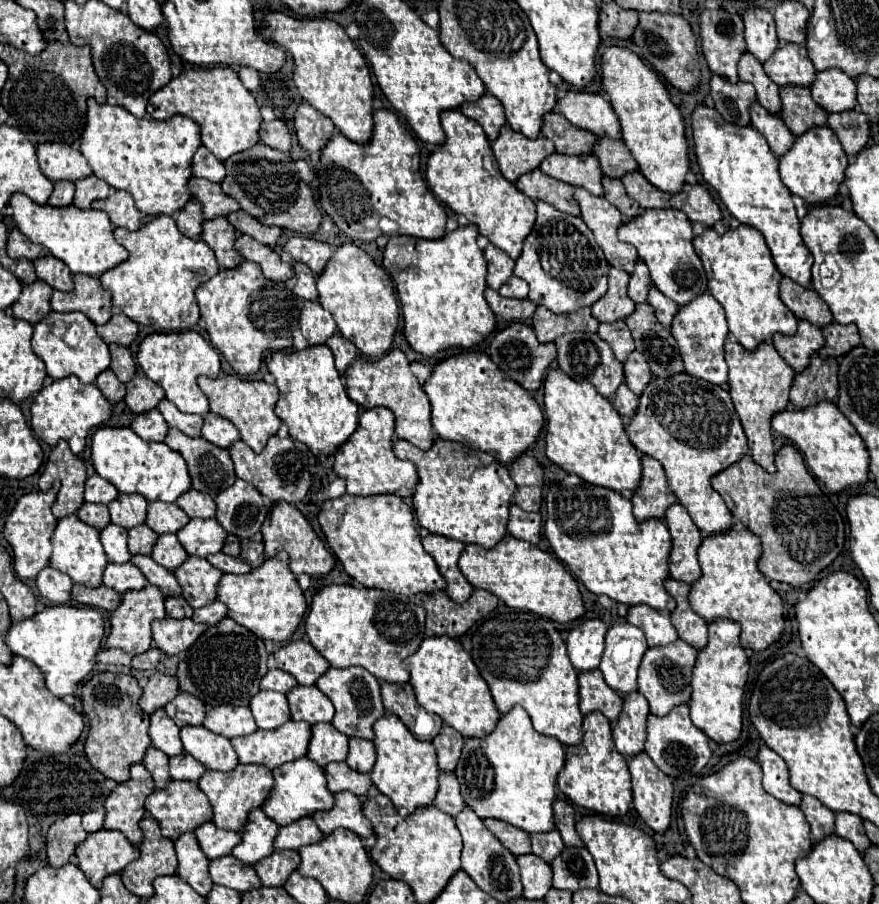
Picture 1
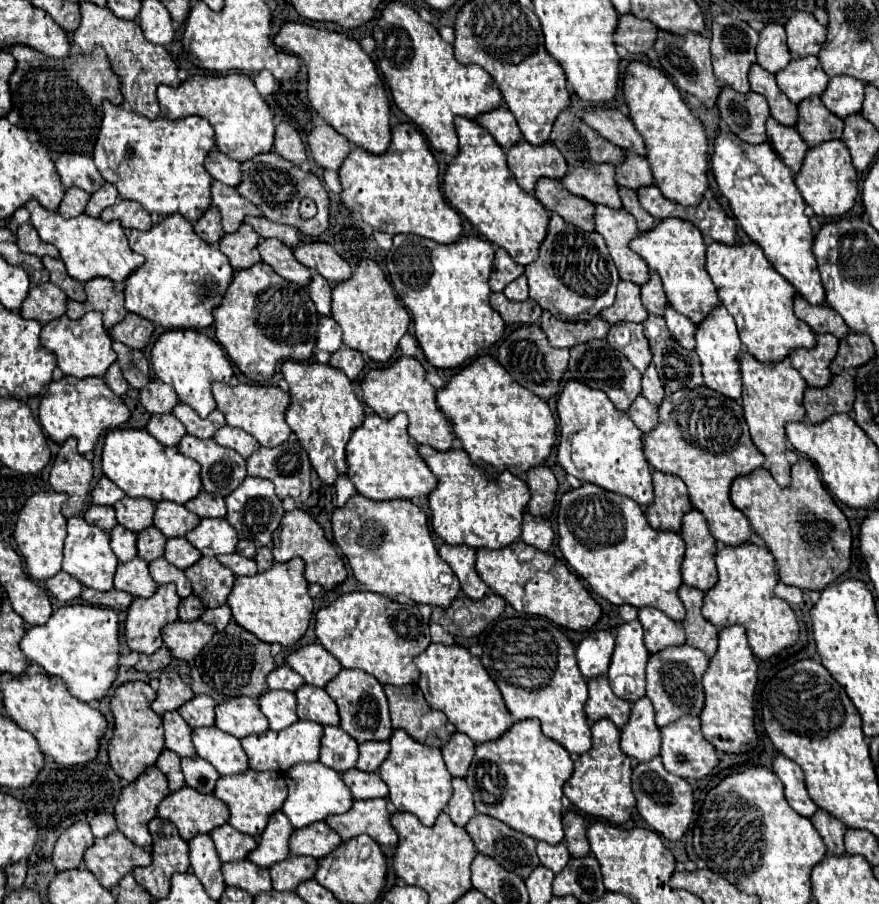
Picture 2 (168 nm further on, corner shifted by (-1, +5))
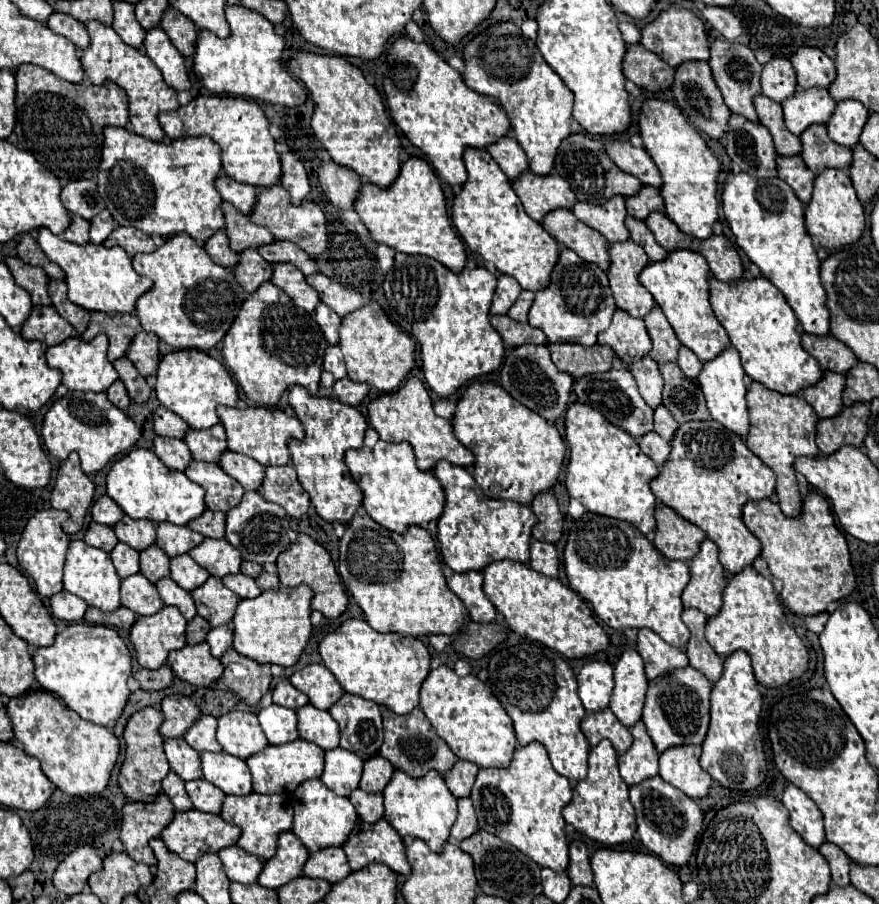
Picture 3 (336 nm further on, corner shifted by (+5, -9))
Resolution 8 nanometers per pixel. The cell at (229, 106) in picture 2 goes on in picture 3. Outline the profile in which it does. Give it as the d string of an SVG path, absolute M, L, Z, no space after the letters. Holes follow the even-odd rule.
M197 96L187 106L177 108L175 112L161 112L159 122L171 140L185 136L209 136L213 142L217 142L221 146L225 174L241 184L265 188L275 186L281 180L279 154L275 152L275 140L269 132L269 120L265 118L259 102L229 96Z

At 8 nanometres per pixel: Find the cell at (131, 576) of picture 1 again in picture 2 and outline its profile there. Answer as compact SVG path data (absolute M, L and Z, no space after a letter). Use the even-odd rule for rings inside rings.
M135 556L131 562L123 562L117 566L115 572L115 588L125 590L133 596L149 598L157 590L155 580L149 576L147 562L139 556Z

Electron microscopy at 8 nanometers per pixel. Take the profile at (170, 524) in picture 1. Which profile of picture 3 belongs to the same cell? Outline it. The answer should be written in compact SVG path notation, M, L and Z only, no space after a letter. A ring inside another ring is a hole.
M173 524L157 526L157 546L161 546L165 554L169 554L169 558L187 554L191 548L195 548L203 540L205 536L191 530L189 526L173 526Z

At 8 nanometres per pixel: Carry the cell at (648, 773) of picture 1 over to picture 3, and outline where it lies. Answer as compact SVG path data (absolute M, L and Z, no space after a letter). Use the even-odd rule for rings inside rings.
M659 776L631 786L629 796L637 812L637 832L643 846L671 866L685 866L693 854L697 836L703 832L705 814L699 804L689 800L681 790L669 786Z

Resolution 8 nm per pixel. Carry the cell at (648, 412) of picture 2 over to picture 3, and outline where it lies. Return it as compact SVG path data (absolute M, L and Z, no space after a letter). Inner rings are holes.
M645 434L645 438L641 438L639 442L641 450L657 464L657 466L663 466L671 454L671 444L665 442L659 434Z

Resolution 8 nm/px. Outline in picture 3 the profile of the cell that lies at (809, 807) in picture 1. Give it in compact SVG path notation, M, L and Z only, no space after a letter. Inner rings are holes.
M825 842L819 850L825 860L831 866L831 876L833 876L833 884L835 886L849 886L849 858L845 858L845 854L839 850L839 846L833 846L831 842Z

